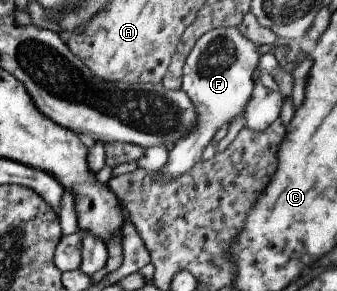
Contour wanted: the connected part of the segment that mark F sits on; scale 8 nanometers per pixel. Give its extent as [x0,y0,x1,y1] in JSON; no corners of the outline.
[156,26,261,180]

